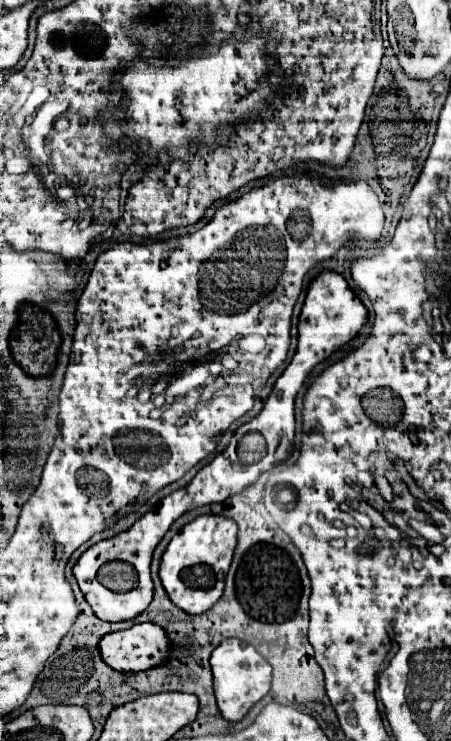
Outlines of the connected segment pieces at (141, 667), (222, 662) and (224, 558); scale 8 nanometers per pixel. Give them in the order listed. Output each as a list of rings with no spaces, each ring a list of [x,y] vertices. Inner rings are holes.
[[[139,623],[139,625],[133,625],[131,629],[103,635],[99,641],[99,651],[101,651],[101,659],[115,671],[121,671],[121,673],[145,671],[167,661],[169,639],[165,637],[161,627],[151,623]]]
[[[225,639],[221,645],[215,647],[211,653],[211,669],[213,669],[213,679],[215,679],[215,697],[221,715],[227,721],[241,721],[245,713],[255,705],[261,697],[269,693],[271,687],[271,665],[265,661],[261,653],[255,651],[249,643],[241,639]]]
[[[201,515],[191,523],[187,523],[171,539],[161,557],[159,577],[173,605],[177,605],[189,615],[201,615],[209,611],[223,595],[225,575],[229,571],[235,545],[237,545],[237,525],[227,517]]]

